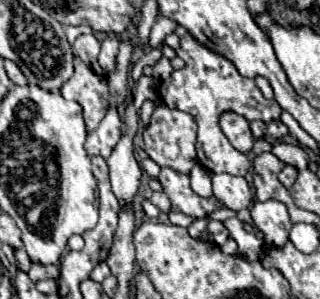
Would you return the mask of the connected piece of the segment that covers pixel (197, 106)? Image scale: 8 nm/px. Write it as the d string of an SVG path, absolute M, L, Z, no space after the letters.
M190 34L180 40L180 47L176 50L178 57L186 61L186 65L172 73L168 81L160 85L160 97L168 107L176 107L180 111L190 113L198 123L198 143L195 144L197 160L212 173L230 173L230 175L246 175L246 171L230 171L230 145L226 135L222 133L218 119L226 111L234 111L244 115L249 122L278 121L280 119L280 105L272 99L264 99L262 91L256 87L254 79L242 77L236 67L220 53L210 51L208 47L200 45Z

